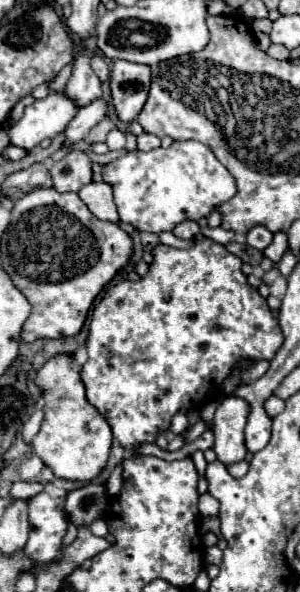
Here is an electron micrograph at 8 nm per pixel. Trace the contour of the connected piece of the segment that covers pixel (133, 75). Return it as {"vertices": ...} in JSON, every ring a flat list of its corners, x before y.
{"vertices":[[115,61,111,69,111,95,121,121,131,123,145,105,151,85,151,71,147,65]]}

